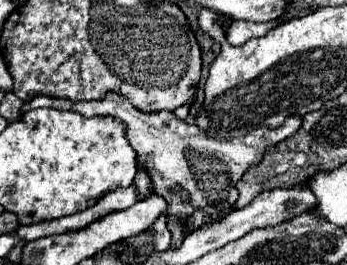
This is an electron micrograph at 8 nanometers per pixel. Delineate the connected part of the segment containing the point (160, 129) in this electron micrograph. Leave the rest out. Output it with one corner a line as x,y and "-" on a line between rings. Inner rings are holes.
108,91
104,99
96,101
68,101
68,99
56,99
56,97
46,97
46,95
36,95
28,103
22,105
22,113
38,107
50,107
50,109
60,109
60,111
74,111
84,117
94,117
94,115
112,115
122,121
126,121
128,131
126,137
130,145
136,149
138,159
146,171
150,171
150,181
154,187
154,193
166,197
170,203
168,207
168,229
174,237
172,247
178,247
182,239
186,237
184,223
188,215
194,213
194,209
202,207
210,219
208,223
222,219
224,215
230,213
232,203
236,201
236,181
248,171
248,167
254,167
262,161
262,155
266,153
266,147
272,147
274,143
280,143
282,139
294,135
302,123
298,115
292,115
286,119
280,127
276,129
256,129
256,135
246,135
240,139
212,139
206,133
198,131
198,127
188,125
186,121
178,119
172,111
158,111
158,113
144,113
138,111
124,95
118,95
116,91
-
174,185
180,185
188,191
190,201
184,203
178,195
174,195
170,189

